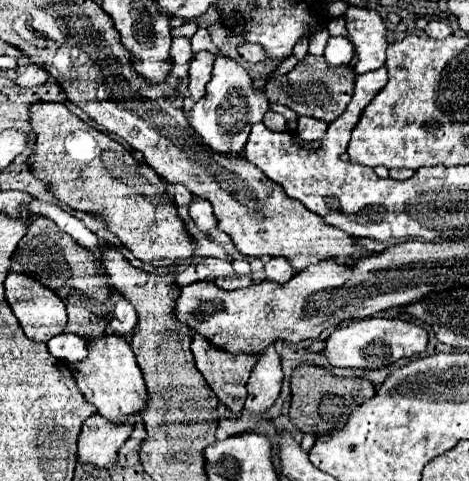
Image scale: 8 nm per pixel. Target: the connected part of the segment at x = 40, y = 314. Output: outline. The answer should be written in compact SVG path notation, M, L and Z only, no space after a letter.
M10 271L6 277L6 301L12 307L16 319L20 321L24 333L28 339L34 341L48 341L54 335L60 335L66 327L66 307L62 303L62 299L48 287L40 285L36 279L22 275L22 273L14 273Z

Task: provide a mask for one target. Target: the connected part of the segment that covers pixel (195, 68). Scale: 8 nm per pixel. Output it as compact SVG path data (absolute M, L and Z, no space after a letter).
M200 51L190 61L190 85L188 85L188 89L192 91L192 101L198 101L204 97L204 87L212 77L212 67L214 67L214 55L210 51Z

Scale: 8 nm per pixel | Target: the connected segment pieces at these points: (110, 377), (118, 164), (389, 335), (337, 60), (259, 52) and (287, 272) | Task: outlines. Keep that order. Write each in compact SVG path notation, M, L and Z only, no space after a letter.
M108 333L100 339L88 341L86 347L88 357L70 367L82 395L92 405L96 405L100 415L110 421L124 421L132 415L138 415L138 411L146 405L146 387L130 343L126 339L116 339L112 333Z
M32 103L28 111L28 121L36 133L36 149L28 157L28 165L58 201L70 209L102 217L106 229L148 265L170 267L192 257L192 235L156 171L134 159L118 141L78 119L64 103Z
M362 319L348 327L334 329L332 335L324 341L324 355L332 367L350 367L350 369L380 369L386 365L396 363L404 357L414 357L426 351L428 333L414 325L400 319Z
M330 37L326 51L324 51L324 59L330 65L348 65L354 57L354 47L352 43L348 43L346 37Z
M244 43L244 45L240 45L238 47L238 53L240 53L242 59L246 59L250 63L258 63L258 61L264 61L266 59L264 49L260 45L256 45L256 43Z
M272 257L264 265L264 275L268 281L274 281L274 283L286 283L294 277L290 263L286 259L280 259L280 257Z

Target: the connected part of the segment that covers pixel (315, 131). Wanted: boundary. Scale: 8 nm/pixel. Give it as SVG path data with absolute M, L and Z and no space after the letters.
M298 117L298 129L296 135L300 135L304 141L316 141L326 133L326 123L312 119L312 117Z

